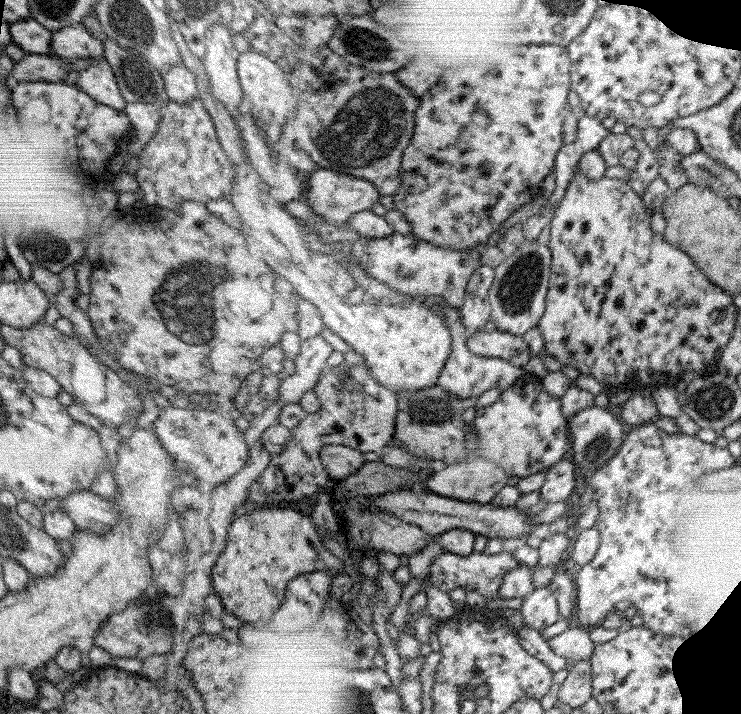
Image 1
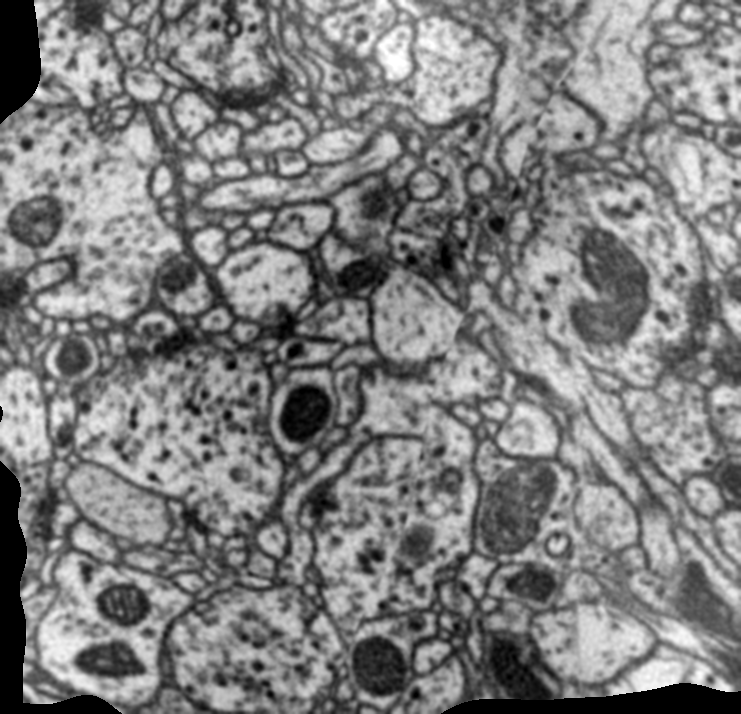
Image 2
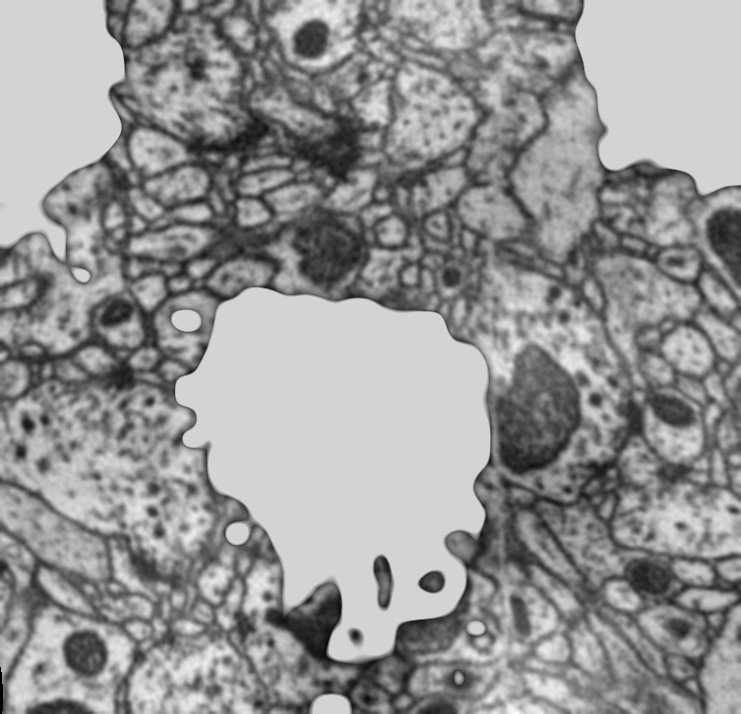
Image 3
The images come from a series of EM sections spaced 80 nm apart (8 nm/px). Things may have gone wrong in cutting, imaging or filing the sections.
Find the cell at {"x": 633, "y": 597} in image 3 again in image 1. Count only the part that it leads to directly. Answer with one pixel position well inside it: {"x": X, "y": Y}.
{"x": 179, "y": 84}

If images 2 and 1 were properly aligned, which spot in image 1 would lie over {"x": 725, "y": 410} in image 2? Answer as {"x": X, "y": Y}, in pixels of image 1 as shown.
{"x": 131, "y": 150}

